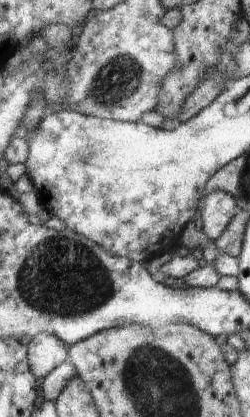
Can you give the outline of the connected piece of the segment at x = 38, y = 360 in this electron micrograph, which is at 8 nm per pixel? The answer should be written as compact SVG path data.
M39 333L27 345L33 376L45 378L53 369L69 361L67 348L55 335Z

